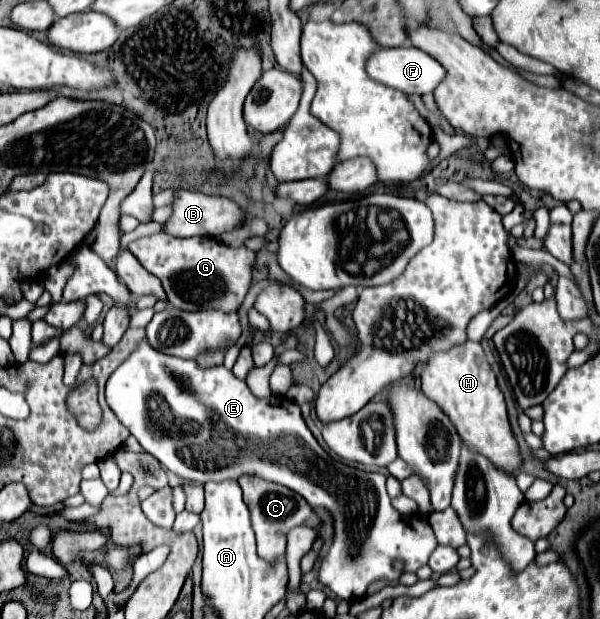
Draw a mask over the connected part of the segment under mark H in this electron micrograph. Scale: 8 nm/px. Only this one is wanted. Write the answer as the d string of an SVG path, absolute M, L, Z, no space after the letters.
M467 340L445 352L433 352L421 370L421 388L451 418L461 440L469 448L481 452L505 472L513 474L521 466L517 442L507 420L503 392L497 386L497 378L479 342Z

